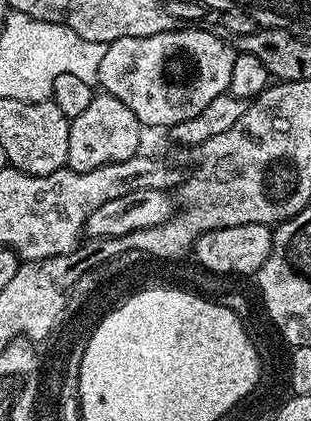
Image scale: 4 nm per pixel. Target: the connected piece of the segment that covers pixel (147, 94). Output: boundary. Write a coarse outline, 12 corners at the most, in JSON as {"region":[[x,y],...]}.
{"region":[[178,27],[107,44],[97,84],[168,130],[226,95],[235,52]]}

